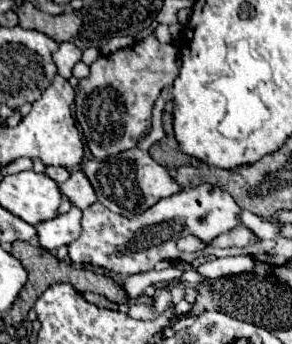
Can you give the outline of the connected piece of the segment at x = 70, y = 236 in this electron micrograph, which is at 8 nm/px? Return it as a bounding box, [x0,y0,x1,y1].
[36,206,82,251]

